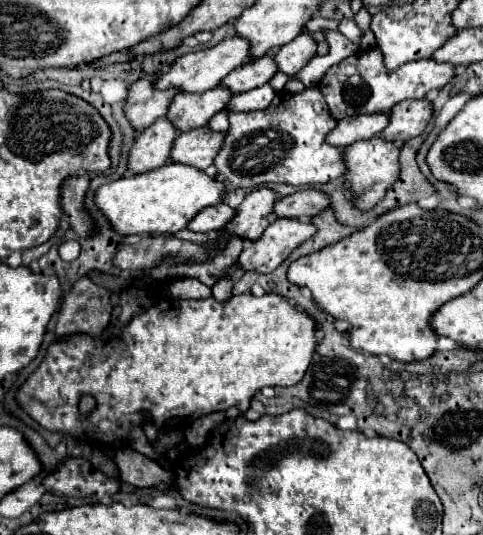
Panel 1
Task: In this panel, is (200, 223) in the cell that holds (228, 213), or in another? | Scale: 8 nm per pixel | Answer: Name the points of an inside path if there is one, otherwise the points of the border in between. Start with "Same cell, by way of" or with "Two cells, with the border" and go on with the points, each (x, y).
Same cell, by way of (211, 225)

